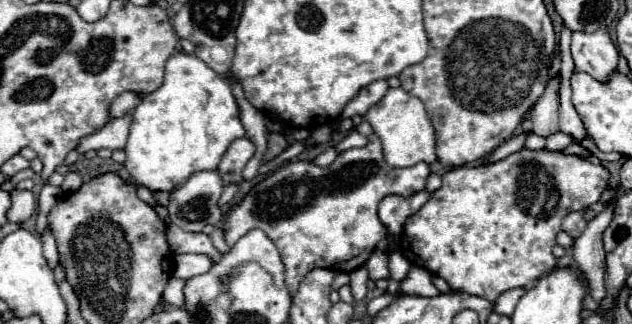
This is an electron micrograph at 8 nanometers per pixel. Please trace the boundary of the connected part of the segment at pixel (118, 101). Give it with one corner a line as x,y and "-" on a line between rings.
124,92
124,94
120,94
120,96
116,96
116,98
112,100
112,104
110,104
110,108
108,108
108,114
110,114
110,118
122,118
122,116
126,116
138,102
140,102
140,98
136,98
136,94

